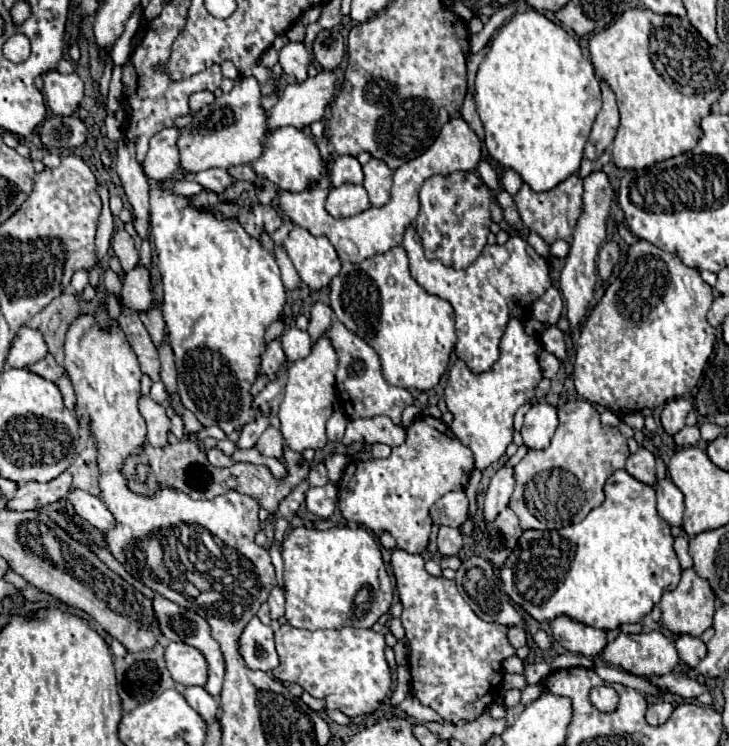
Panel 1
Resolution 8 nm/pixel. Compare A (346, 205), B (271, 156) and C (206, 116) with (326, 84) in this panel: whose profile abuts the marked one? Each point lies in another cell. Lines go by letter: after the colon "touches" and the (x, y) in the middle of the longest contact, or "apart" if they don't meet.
A: apart
B: touches (284, 127)
C: touches (264, 122)

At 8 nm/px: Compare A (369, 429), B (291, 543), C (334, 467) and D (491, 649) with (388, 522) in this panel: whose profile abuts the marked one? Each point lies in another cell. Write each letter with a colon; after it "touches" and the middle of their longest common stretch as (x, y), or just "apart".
A: touches (404, 441)
B: touches (365, 527)
C: touches (343, 471)
D: touches (409, 552)

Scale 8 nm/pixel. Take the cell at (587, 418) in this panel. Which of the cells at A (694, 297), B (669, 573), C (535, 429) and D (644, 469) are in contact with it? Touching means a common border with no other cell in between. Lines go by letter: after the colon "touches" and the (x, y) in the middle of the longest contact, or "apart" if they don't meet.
A: touches (588, 401)
B: touches (586, 515)
C: touches (552, 435)
D: touches (625, 460)

